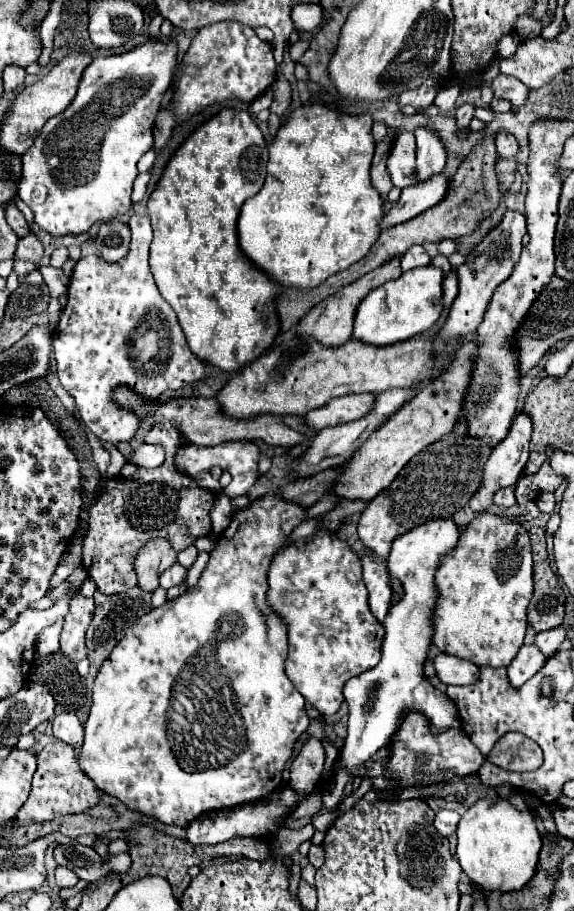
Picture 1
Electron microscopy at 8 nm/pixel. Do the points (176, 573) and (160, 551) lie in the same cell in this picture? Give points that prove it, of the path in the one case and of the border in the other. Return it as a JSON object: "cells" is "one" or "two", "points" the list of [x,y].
{"cells":"two","points":[[159,586],[159,578],[161,577],[161,574],[165,572],[166,569],[172,567],[172,565],[175,565],[177,562]]}

